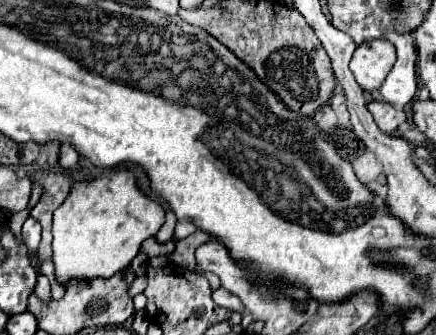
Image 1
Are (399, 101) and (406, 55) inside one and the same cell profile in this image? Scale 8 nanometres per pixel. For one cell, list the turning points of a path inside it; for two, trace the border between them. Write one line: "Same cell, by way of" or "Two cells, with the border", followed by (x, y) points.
Same cell, by way of (408, 78)

